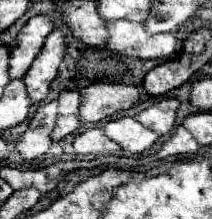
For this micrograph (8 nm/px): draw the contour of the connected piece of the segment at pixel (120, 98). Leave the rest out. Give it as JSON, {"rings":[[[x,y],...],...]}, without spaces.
{"rings":[[[89,84],[79,88],[81,104],[79,104],[79,120],[83,124],[105,120],[121,110],[131,108],[137,102],[147,100],[143,86],[125,86],[125,84]]]}

